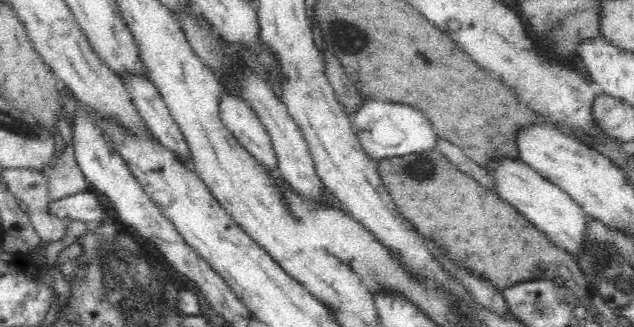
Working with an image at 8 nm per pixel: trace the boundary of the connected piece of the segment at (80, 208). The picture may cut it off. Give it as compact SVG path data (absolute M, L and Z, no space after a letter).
M88 189L62 197L58 201L49 201L48 209L58 218L63 220L98 221L106 217L104 206L100 204L98 197Z

